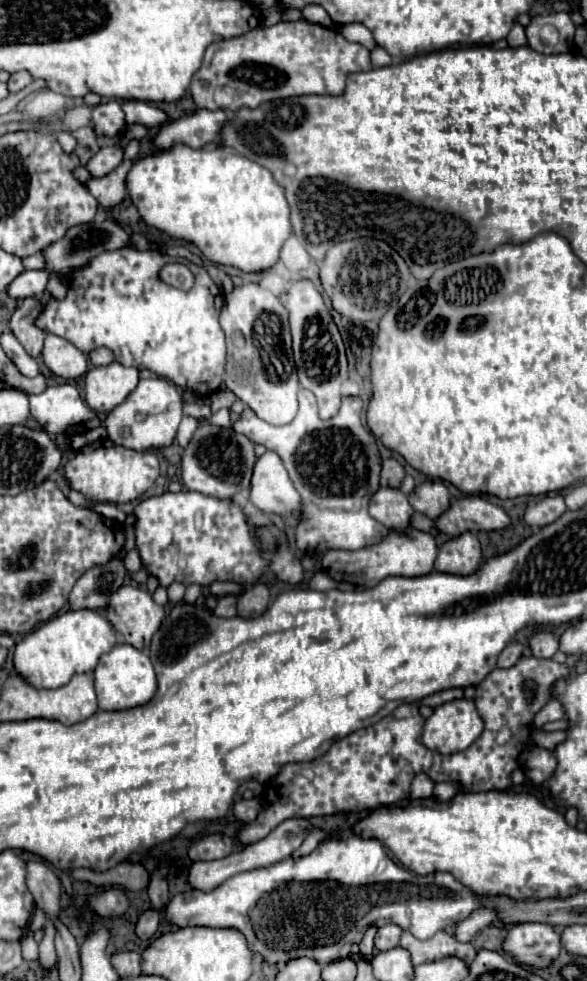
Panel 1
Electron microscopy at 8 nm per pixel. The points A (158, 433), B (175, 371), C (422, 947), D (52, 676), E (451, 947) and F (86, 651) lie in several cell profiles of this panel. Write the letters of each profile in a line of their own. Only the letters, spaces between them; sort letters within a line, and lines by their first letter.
A
B
C E
D F

